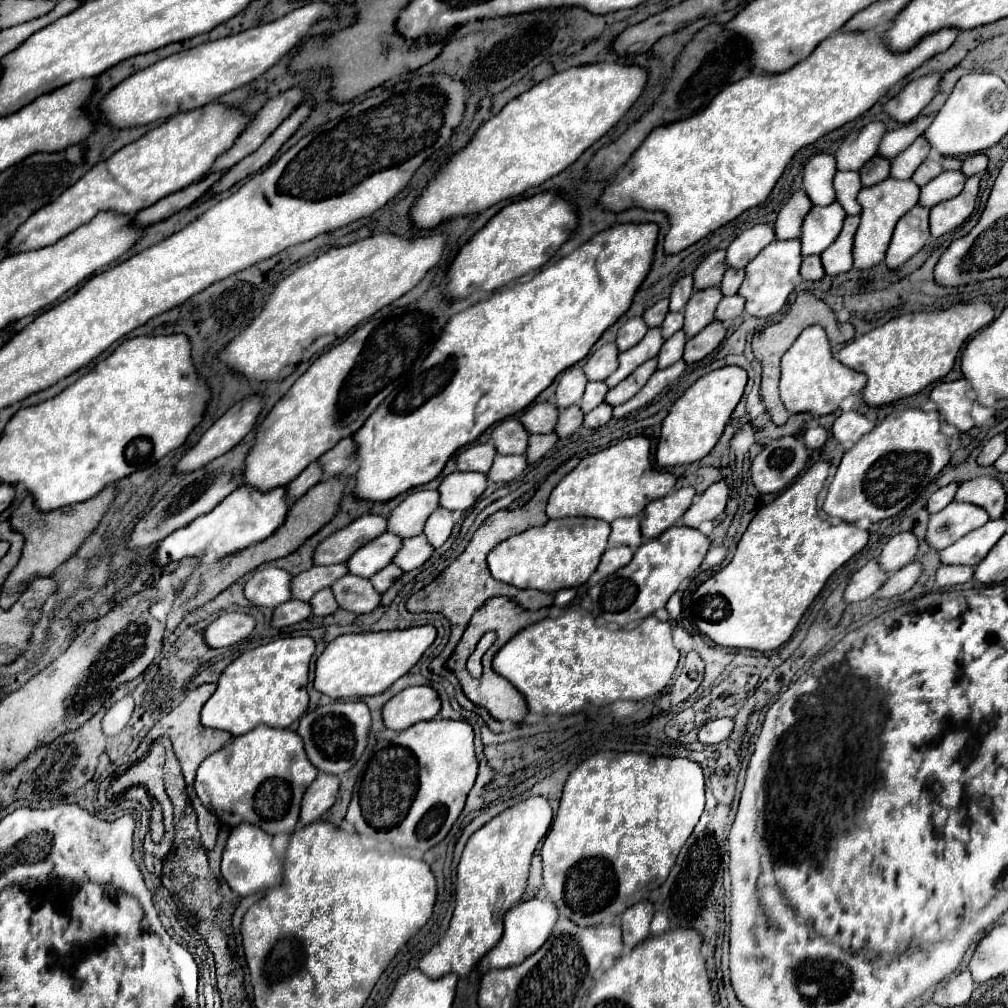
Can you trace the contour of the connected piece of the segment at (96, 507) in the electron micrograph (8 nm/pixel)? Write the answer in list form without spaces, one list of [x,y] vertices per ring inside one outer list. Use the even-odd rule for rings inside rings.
[[[109,485],[99,493],[99,497],[93,497],[93,499],[83,501],[83,503],[67,505],[67,507],[55,509],[55,511],[39,511],[35,507],[35,503],[31,503],[31,499],[25,499],[11,515],[11,527],[25,535],[25,549],[23,549],[23,555],[21,555],[17,567],[13,569],[13,573],[9,573],[9,577],[3,585],[1,607],[3,609],[11,607],[13,601],[19,599],[19,595],[27,589],[27,585],[33,579],[51,577],[69,557],[73,557],[79,551],[79,547],[83,545],[83,541],[87,539],[83,535],[91,535],[91,531],[87,531],[87,529],[97,529],[95,525],[99,525],[99,521],[103,519],[103,515],[111,507],[115,495],[117,495],[117,487]],[[75,523],[77,523],[77,533],[75,533]],[[79,523],[81,523],[83,531],[79,529]]]

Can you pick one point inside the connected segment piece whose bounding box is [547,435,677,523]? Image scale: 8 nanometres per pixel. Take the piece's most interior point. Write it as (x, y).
(619, 481)

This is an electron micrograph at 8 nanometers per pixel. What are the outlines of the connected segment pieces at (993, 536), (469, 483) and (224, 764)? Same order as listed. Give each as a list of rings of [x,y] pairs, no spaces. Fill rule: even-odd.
[[[995,519],[987,521],[987,525],[967,533],[947,549],[939,551],[939,559],[943,565],[979,565],[979,561],[991,551],[991,547],[1005,535],[1007,521]]]
[[[461,473],[447,475],[439,485],[439,507],[449,511],[467,511],[487,489],[487,475]]]
[[[259,725],[253,731],[231,739],[223,749],[219,749],[217,753],[209,755],[203,761],[203,765],[197,769],[195,791],[201,803],[231,827],[241,823],[251,823],[261,827],[269,835],[293,833],[299,817],[303,793],[313,783],[317,773],[319,773],[317,767],[313,767],[313,763],[305,757],[301,737],[295,731]]]

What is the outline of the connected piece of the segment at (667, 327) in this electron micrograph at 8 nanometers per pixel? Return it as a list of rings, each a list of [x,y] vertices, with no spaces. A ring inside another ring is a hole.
[[[669,313],[661,325],[661,335],[669,339],[673,333],[677,333],[683,327],[683,313]]]

